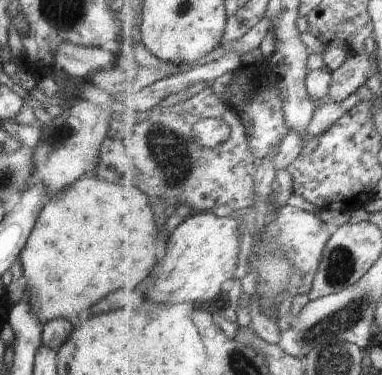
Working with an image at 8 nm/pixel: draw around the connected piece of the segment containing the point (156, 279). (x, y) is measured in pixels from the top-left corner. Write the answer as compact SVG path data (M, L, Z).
M192 212L166 241L159 263L150 276L152 287L148 297L154 303L174 301L174 303L200 303L217 299L226 292L234 280L240 255L240 231L234 217L218 217L210 212Z

